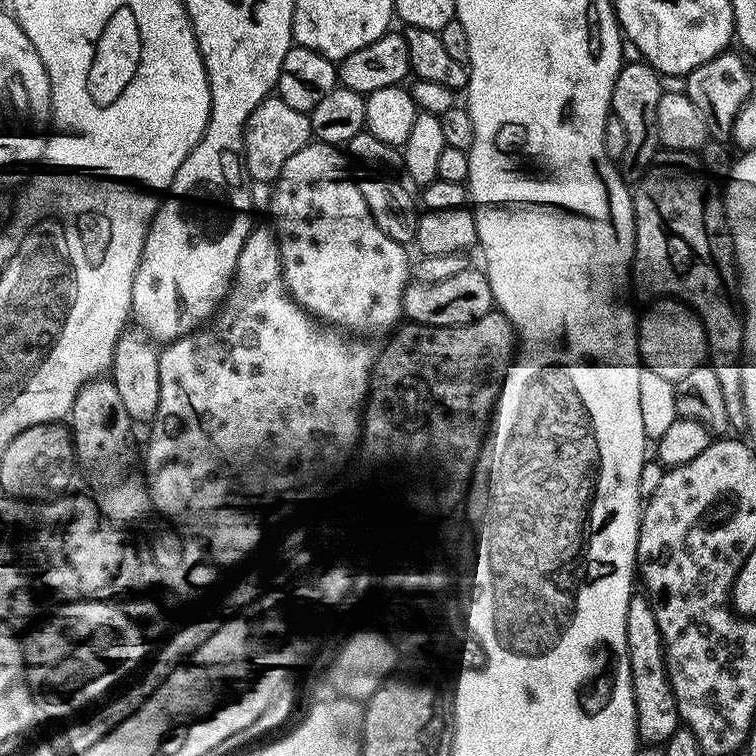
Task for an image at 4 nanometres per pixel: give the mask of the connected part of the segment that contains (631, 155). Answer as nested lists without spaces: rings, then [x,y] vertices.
[[[639,62],[640,64],[625,63],[621,67],[618,78],[614,82],[612,91],[611,115],[622,122],[626,130],[626,150],[618,162],[621,176],[629,182],[638,182],[648,173],[648,168],[658,155],[661,147],[658,138],[658,98],[660,97],[661,73],[657,72],[651,64]]]

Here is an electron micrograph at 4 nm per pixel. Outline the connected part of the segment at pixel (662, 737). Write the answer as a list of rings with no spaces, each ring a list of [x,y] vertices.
[[[634,594],[630,598],[630,606],[626,610],[626,646],[636,707],[635,733],[645,745],[662,746],[676,733],[676,729],[681,727],[681,722],[680,715],[676,713],[672,687],[668,682],[668,671],[664,668],[664,645],[660,642],[660,631],[647,595]]]

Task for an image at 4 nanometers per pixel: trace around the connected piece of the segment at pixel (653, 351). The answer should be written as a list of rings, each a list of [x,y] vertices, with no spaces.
[[[671,298],[653,304],[656,305],[638,320],[638,351],[641,361],[654,370],[654,374],[662,374],[662,378],[675,382],[705,363],[708,355],[706,334],[699,316],[687,304]]]

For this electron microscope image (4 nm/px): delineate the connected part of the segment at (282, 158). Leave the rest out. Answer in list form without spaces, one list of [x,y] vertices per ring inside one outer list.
[[[272,94],[259,104],[250,114],[244,127],[244,170],[249,181],[265,186],[271,185],[282,174],[282,166],[298,150],[302,150],[313,139],[312,121],[309,113],[294,110],[294,106],[286,106],[280,97]]]

